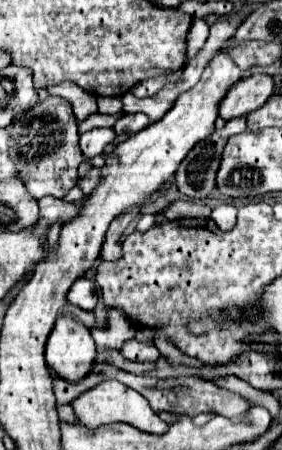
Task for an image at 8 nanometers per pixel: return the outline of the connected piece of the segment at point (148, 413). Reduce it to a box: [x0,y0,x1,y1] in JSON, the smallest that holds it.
[71,380,167,434]

